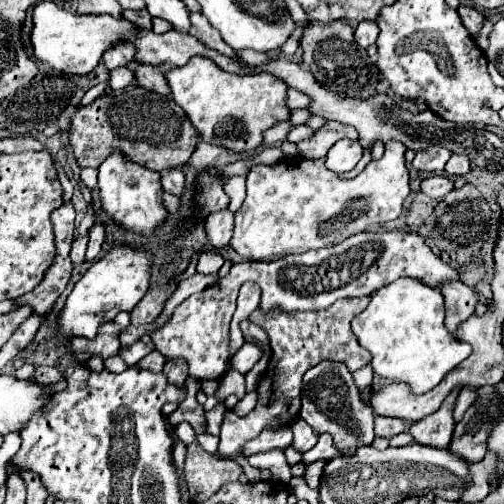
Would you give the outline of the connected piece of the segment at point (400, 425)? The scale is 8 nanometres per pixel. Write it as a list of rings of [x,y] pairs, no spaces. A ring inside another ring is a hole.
[[[375,415],[375,435],[377,437],[391,437],[405,431],[405,423],[403,419],[393,419],[393,417],[383,417],[383,415]]]

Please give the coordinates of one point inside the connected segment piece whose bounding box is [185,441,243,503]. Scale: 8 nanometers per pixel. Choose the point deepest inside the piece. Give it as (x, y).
(205, 473)

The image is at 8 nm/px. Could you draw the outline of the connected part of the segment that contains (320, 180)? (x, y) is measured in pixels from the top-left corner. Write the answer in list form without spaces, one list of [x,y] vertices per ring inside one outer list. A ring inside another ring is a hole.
[[[389,141],[385,155],[379,161],[371,161],[357,177],[339,179],[325,167],[325,159],[305,159],[301,155],[287,157],[275,165],[253,165],[247,173],[247,197],[235,213],[235,229],[231,247],[245,259],[275,261],[283,255],[305,253],[311,249],[331,247],[347,237],[365,231],[373,223],[387,223],[401,215],[403,203],[409,191],[409,171],[405,167],[403,143]]]

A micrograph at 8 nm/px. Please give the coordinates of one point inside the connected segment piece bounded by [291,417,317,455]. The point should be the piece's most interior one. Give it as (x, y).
(302, 441)

